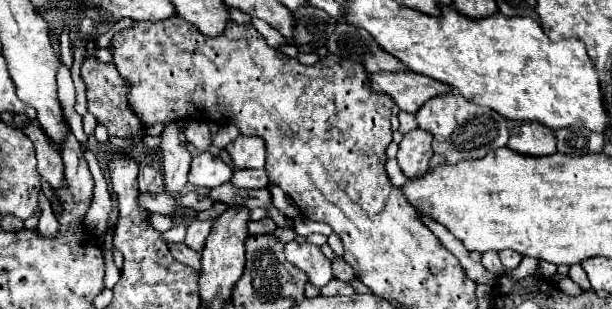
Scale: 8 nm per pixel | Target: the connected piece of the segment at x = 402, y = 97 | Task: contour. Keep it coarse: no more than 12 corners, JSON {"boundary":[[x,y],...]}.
{"boundary":[[374,73],[372,89],[416,113],[450,85],[418,75]]}

